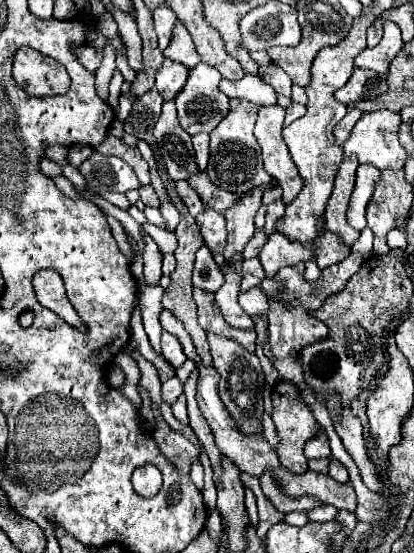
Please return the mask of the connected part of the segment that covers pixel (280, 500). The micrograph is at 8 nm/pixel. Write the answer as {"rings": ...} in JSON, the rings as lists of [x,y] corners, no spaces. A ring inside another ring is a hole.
{"rings":[[[260,476],[260,486],[262,486],[262,492],[264,496],[272,502],[272,506],[278,510],[278,512],[294,512],[294,510],[310,510],[310,508],[316,508],[316,506],[322,506],[322,502],[316,502],[316,498],[300,498],[300,500],[290,500],[286,498],[274,484],[272,476]]]}

